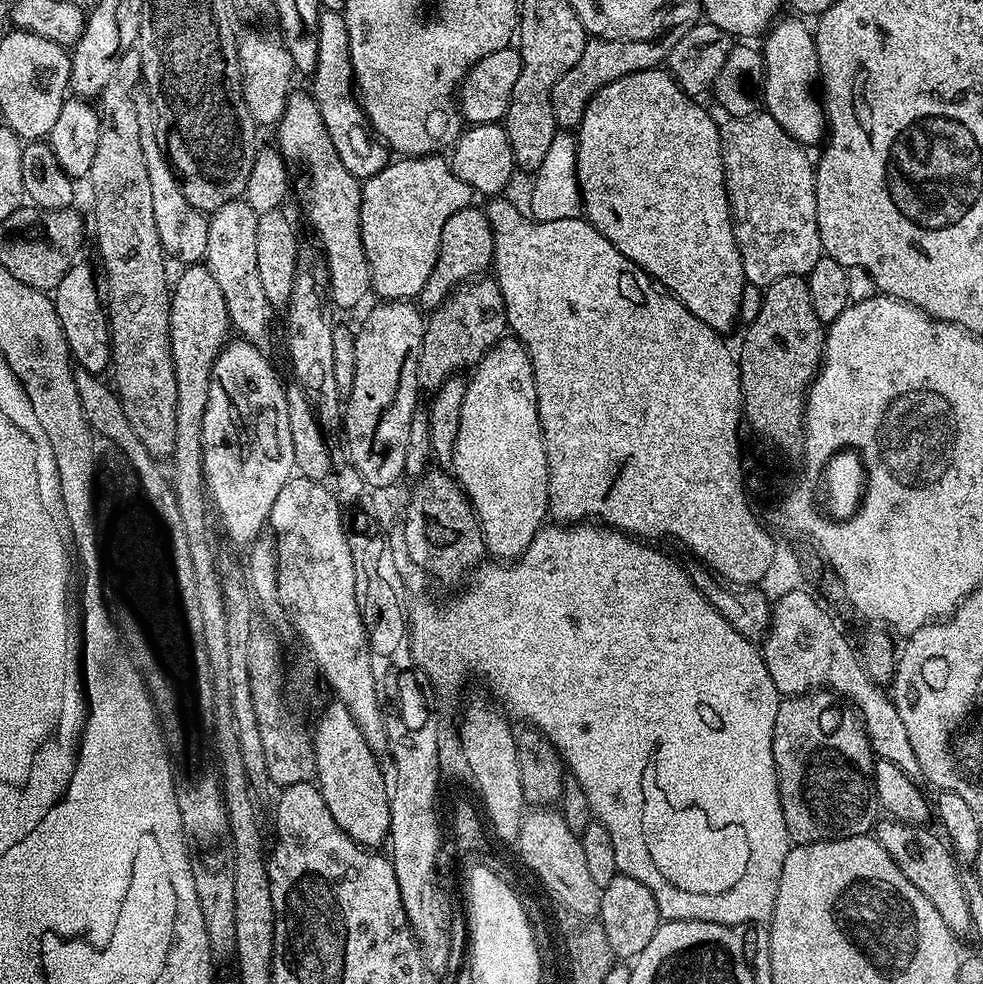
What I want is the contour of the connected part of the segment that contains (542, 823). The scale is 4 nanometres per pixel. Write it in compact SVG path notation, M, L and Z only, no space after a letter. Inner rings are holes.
M549 806L543 813L537 813L537 816L525 815L519 835L526 861L540 872L540 876L544 877L545 883L556 895L567 900L568 904L579 909L579 912L599 911L598 894L602 890L596 885L594 877L586 867L579 835L568 829L560 811Z

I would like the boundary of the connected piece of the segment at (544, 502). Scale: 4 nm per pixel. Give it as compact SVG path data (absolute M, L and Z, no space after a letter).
M505 338L498 341L471 369L450 471L472 503L484 535L487 555L500 562L517 560L537 532L545 527L548 516L548 463L536 405L534 370L528 351L519 340Z

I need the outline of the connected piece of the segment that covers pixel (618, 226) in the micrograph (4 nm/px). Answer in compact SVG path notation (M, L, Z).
M663 67L638 70L634 74L626 74L598 90L592 96L592 100L586 106L582 114L580 127L575 129L576 141L576 177L580 183L580 195L582 197L582 212L591 224L613 244L617 250L630 262L634 262L651 276L661 288L672 293L680 305L694 318L702 318L706 326L713 328L715 332L727 333L727 328L737 323L740 315L740 295L745 286L744 271L742 270L742 258L736 245L736 235L732 233L732 209L728 206L728 187L724 184L724 159L720 153L720 135L718 126L712 121L712 113L706 107L700 105L699 99L693 98L678 86L678 82L672 73Z

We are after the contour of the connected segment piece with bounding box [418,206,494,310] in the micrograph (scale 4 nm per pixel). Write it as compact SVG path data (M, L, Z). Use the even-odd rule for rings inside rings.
M469 206L452 215L446 226L442 226L442 242L438 246L438 262L434 262L434 270L430 270L430 278L426 278L426 286L422 286L418 297L421 309L431 310L440 307L451 292L459 284L463 284L481 274L487 273L492 266L494 238L492 227L488 221L487 211L483 207Z

